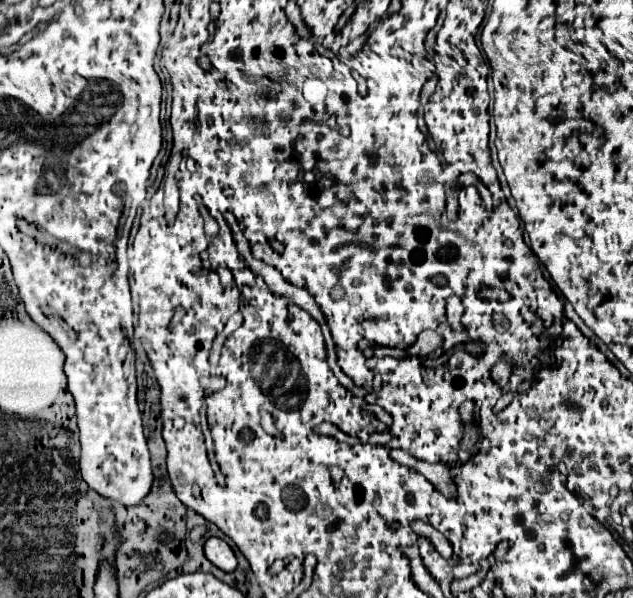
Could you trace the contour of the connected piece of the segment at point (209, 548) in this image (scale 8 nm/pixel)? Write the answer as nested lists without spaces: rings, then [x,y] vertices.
[[[209,538],[205,542],[205,556],[211,564],[215,564],[223,572],[233,572],[237,568],[237,558],[233,550],[221,538]]]

